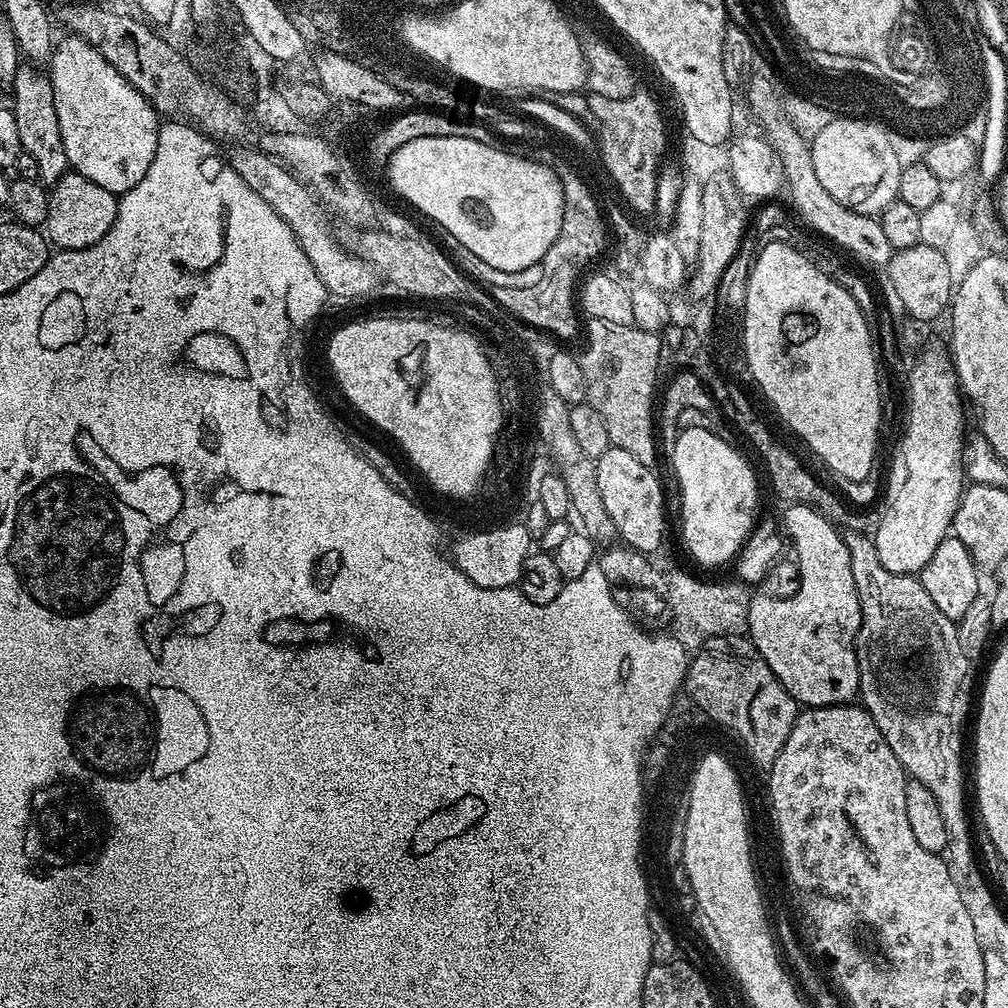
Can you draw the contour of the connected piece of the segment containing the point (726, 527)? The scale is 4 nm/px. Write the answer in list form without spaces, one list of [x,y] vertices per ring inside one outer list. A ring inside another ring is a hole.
[[[686,429],[671,442],[672,468],[680,483],[680,520],[684,523],[684,544],[688,547],[689,554],[708,568],[716,568],[727,560],[728,563],[735,561],[752,533],[752,525],[758,519],[758,497],[752,493],[752,480],[757,473],[748,471],[749,461],[741,449],[715,437],[709,430]]]

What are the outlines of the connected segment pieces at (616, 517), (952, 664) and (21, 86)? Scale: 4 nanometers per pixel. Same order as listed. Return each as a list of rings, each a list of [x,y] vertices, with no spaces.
[[[610,447],[606,454],[595,457],[598,470],[598,490],[606,505],[606,514],[616,527],[615,535],[627,547],[637,552],[654,554],[666,544],[664,539],[664,492],[660,480],[647,464],[638,462],[627,450]]]
[[[846,530],[842,543],[851,555],[851,573],[854,575],[855,589],[860,602],[860,626],[856,635],[856,657],[859,664],[859,697],[861,705],[867,709],[882,731],[895,757],[902,762],[904,771],[911,779],[922,782],[932,794],[941,811],[942,822],[946,829],[946,846],[943,850],[944,861],[954,874],[960,888],[962,902],[973,919],[974,930],[981,943],[992,942],[997,932],[1006,928],[1004,916],[987,882],[976,866],[966,796],[964,794],[964,774],[962,772],[962,728],[970,708],[972,662],[962,651],[958,641],[955,621],[952,621],[934,605],[930,594],[920,580],[912,574],[900,575],[887,570],[878,558],[875,539],[867,533]]]
[[[22,62],[15,72],[11,91],[14,94],[12,109],[15,114],[18,135],[21,136],[24,152],[36,161],[40,182],[51,186],[69,169],[65,147],[62,144],[61,131],[58,127],[58,112],[54,105],[53,84],[51,79],[38,71],[33,63]]]

